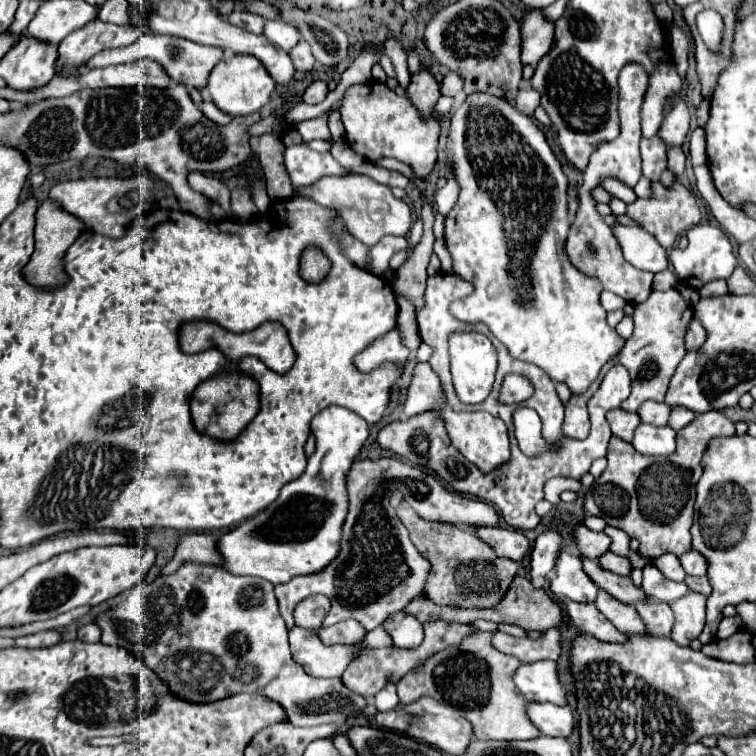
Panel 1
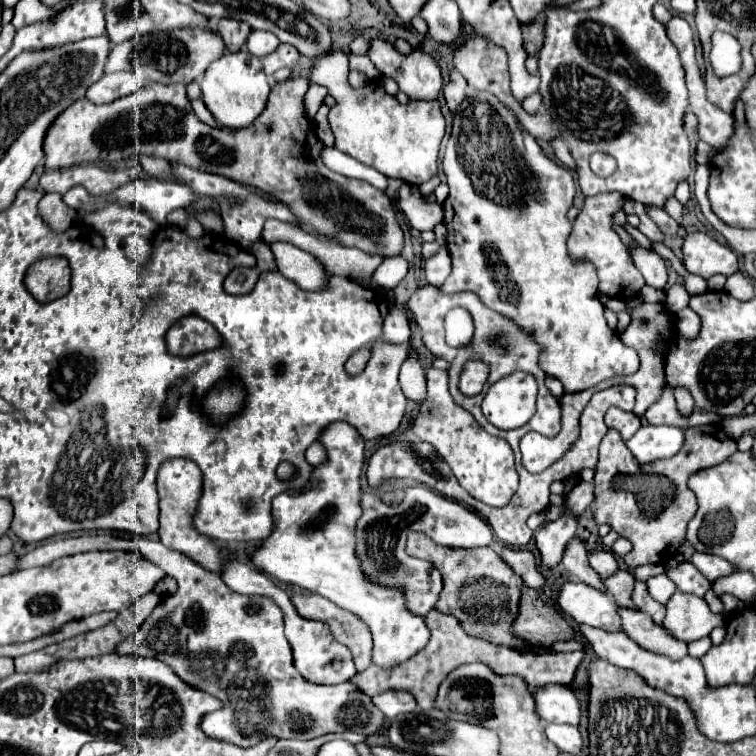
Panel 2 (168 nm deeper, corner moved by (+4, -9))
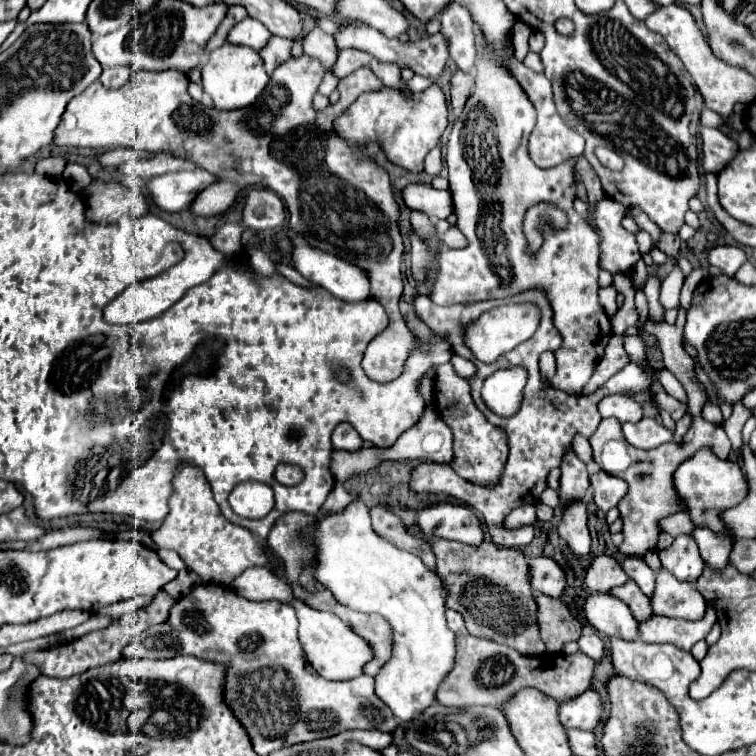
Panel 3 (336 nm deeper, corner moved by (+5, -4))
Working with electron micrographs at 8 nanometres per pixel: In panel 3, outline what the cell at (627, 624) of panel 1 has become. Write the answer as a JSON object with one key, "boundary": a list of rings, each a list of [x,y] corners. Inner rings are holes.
{"boundary":[[[708,606],[706,616],[698,622],[686,622],[678,618],[652,614],[648,620],[638,624],[638,632],[644,642],[658,642],[658,644],[668,642],[682,650],[690,650],[698,640],[704,640],[714,622],[716,622],[716,610],[714,606]]]}

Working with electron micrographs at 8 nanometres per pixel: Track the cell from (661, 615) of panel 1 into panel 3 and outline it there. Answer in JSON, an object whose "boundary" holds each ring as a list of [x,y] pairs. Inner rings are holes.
{"boundary":[[[626,558],[622,562],[622,568],[640,586],[640,590],[648,598],[652,598],[654,588],[656,588],[656,580],[654,580],[654,572],[650,570],[650,566],[642,558]]]}

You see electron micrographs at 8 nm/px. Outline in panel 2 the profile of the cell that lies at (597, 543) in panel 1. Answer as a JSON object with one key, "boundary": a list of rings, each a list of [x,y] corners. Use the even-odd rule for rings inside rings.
{"boundary":[[[593,551],[593,553],[589,555],[589,563],[591,563],[591,567],[599,573],[601,579],[607,579],[607,577],[615,575],[617,569],[619,569],[613,553],[609,553],[609,551]]]}

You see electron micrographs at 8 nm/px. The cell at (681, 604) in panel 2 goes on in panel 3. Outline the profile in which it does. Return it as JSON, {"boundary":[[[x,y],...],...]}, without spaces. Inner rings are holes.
{"boundary":[[[664,568],[656,574],[656,592],[652,596],[654,614],[682,618],[682,620],[702,620],[706,612],[706,598],[686,582],[676,580]]]}

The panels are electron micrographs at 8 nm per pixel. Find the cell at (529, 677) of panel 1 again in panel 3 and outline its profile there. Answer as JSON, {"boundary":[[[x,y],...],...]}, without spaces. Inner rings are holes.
{"boundary":[[[586,690],[576,698],[564,700],[558,704],[558,716],[564,728],[594,730],[594,726],[602,718],[600,696],[592,690]]]}

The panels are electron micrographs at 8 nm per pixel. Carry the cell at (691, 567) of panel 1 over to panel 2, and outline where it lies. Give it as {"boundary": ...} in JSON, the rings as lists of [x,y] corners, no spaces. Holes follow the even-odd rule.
{"boundary":[[[695,553],[691,559],[689,559],[709,581],[715,581],[719,577],[725,577],[725,575],[731,575],[735,573],[735,565],[731,565],[729,561],[723,561],[721,557],[715,557],[715,555],[709,555],[709,553]]]}

